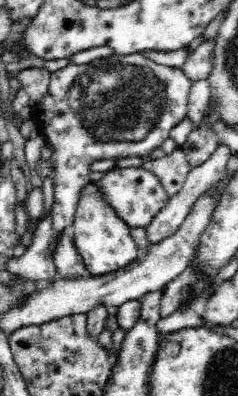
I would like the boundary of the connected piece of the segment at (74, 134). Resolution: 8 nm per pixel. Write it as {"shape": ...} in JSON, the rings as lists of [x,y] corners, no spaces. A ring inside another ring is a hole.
{"shape":[[[142,53],[120,55],[94,60],[87,64],[69,63],[62,69],[50,73],[48,92],[36,105],[31,106],[31,119],[46,142],[52,144],[54,169],[54,202],[50,209],[52,222],[52,241],[48,245],[48,254],[53,257],[62,232],[65,232],[74,221],[74,211],[82,185],[86,185],[90,175],[90,165],[94,161],[106,158],[150,156],[156,147],[160,147],[169,138],[170,129],[186,117],[188,95],[193,81],[182,73],[182,68],[158,64]]]}

